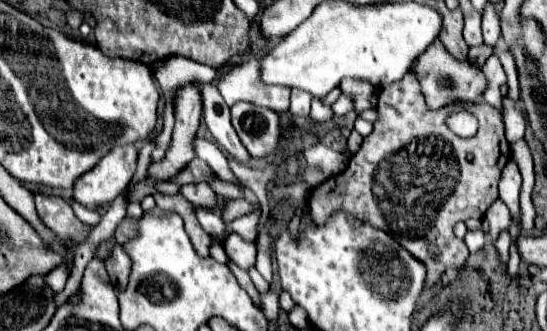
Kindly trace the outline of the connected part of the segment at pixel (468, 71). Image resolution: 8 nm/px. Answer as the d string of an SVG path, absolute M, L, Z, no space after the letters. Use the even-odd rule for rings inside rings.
M432 42L428 46L428 50L424 50L420 54L420 58L414 62L414 70L420 76L420 84L422 84L422 94L426 96L428 108L436 110L440 106L446 106L450 102L456 100L472 100L476 98L476 94L482 94L486 90L486 78L482 74L482 70L476 64L470 64L468 60L456 60L442 42Z

